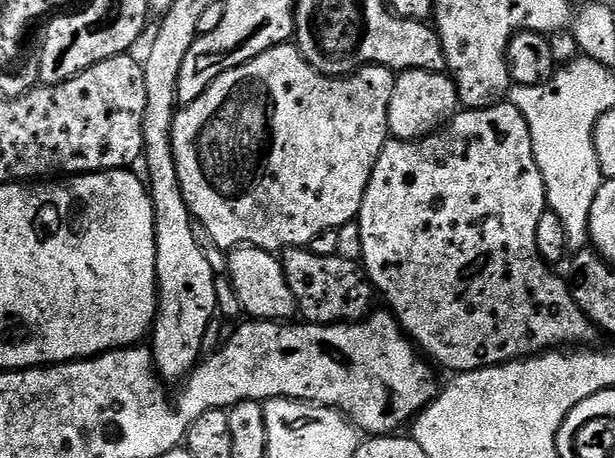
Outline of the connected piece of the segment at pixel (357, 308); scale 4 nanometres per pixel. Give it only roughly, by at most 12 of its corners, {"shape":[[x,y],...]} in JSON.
{"shape":[[311,248],[282,253],[299,316],[361,320],[374,289],[361,266]]}

